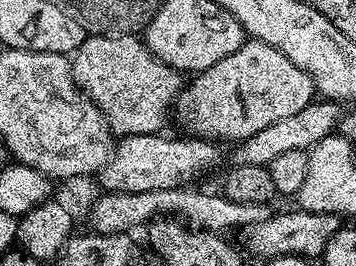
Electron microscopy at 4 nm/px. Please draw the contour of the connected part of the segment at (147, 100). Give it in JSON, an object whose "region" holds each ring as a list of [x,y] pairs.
{"region":[[[87,35],[73,52],[72,62],[78,88],[102,110],[110,130],[118,137],[159,134],[184,91],[184,79],[179,71],[156,58],[138,35]]]}

